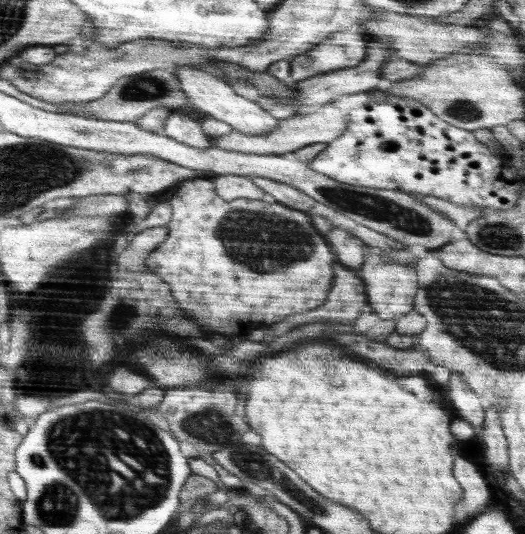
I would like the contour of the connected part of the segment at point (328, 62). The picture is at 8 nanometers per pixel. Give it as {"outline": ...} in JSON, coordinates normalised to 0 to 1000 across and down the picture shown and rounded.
{"outline":[[[672,49],[661,58],[627,67],[583,101],[550,110],[554,139],[562,154],[606,140],[663,131],[686,124],[699,103],[699,82],[691,51]]]}

